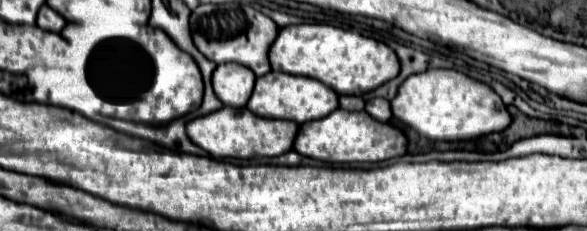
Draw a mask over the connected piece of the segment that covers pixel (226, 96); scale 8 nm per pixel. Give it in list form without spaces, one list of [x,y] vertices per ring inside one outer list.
[[[228,64],[218,66],[212,74],[212,88],[220,102],[230,108],[244,108],[254,86],[256,76],[252,70],[244,70],[244,66]]]

